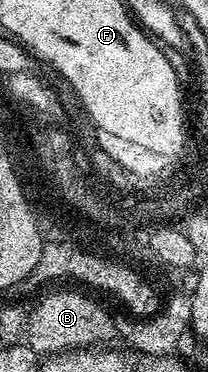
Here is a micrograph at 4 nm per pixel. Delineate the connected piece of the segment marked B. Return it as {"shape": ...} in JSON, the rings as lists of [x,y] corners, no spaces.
{"shape":[[[49,292],[34,306],[33,313],[28,313],[23,340],[38,354],[56,354],[105,346],[116,336],[113,316],[99,301],[81,292]]]}

